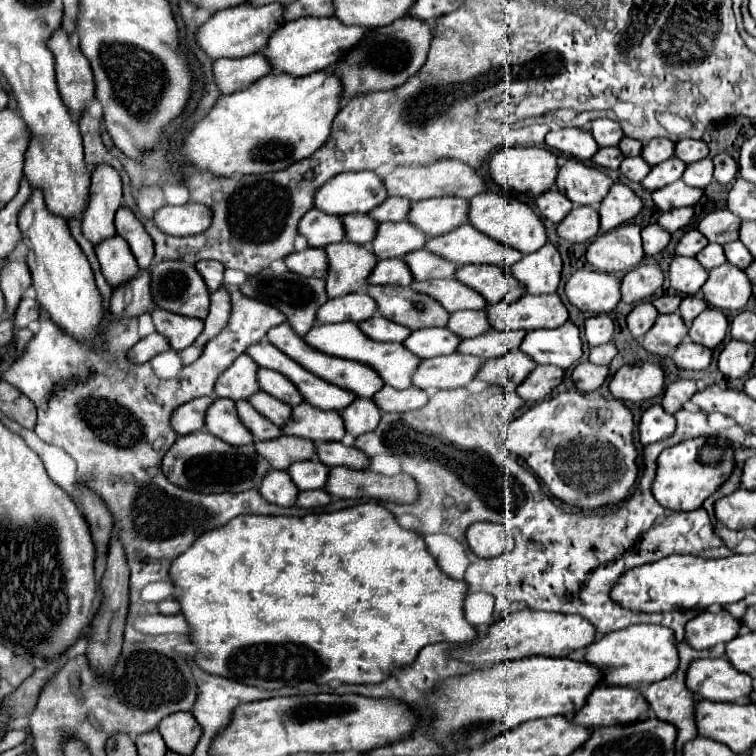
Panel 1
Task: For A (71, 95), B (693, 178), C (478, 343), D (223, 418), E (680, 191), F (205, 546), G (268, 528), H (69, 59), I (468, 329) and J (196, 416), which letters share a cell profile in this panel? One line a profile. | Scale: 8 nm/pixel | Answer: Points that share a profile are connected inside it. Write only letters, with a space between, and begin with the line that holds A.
A H
B
C
D
E
F G
I
J

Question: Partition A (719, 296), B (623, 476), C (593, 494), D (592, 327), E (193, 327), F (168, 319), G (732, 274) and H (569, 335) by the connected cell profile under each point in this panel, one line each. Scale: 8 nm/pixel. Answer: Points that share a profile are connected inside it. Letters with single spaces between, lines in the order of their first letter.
A G
B C
D
E F
H

